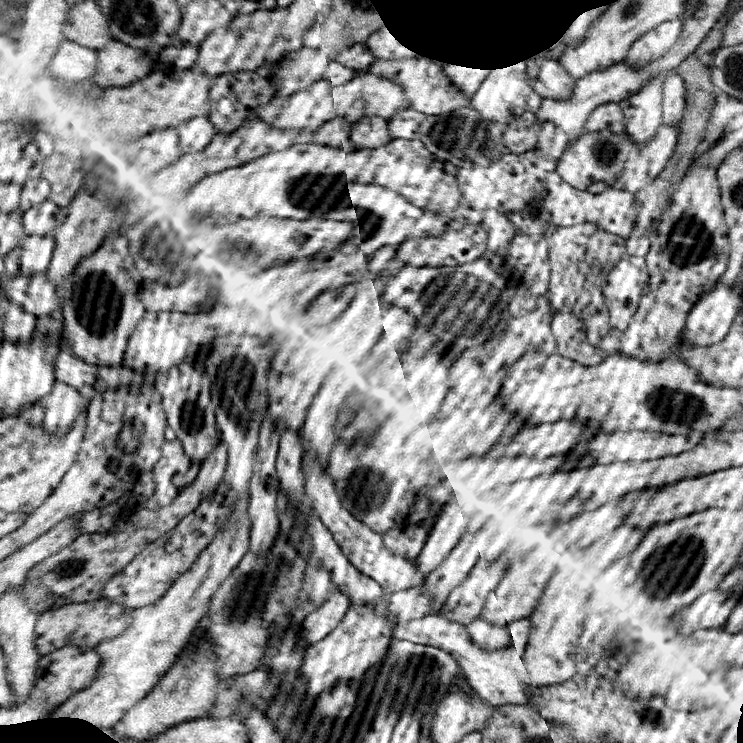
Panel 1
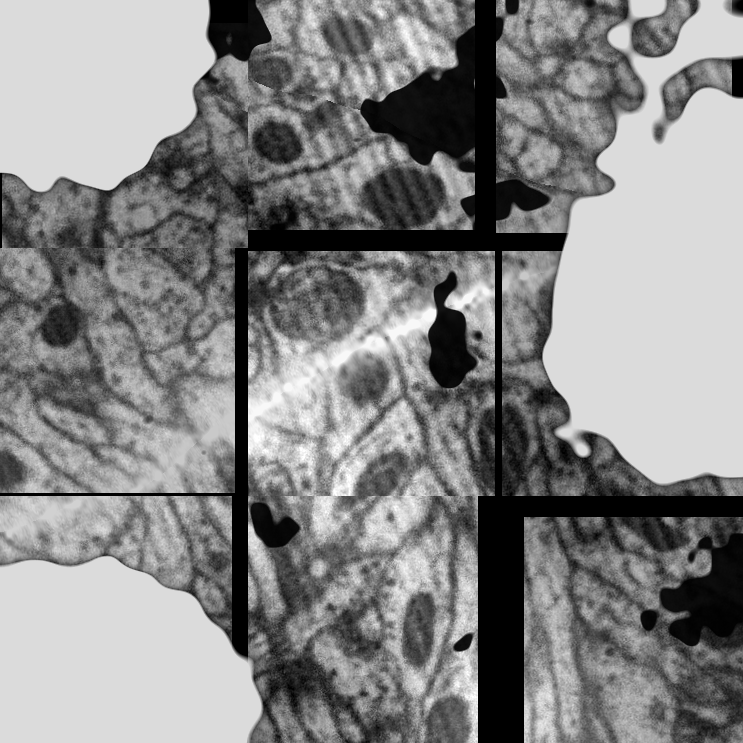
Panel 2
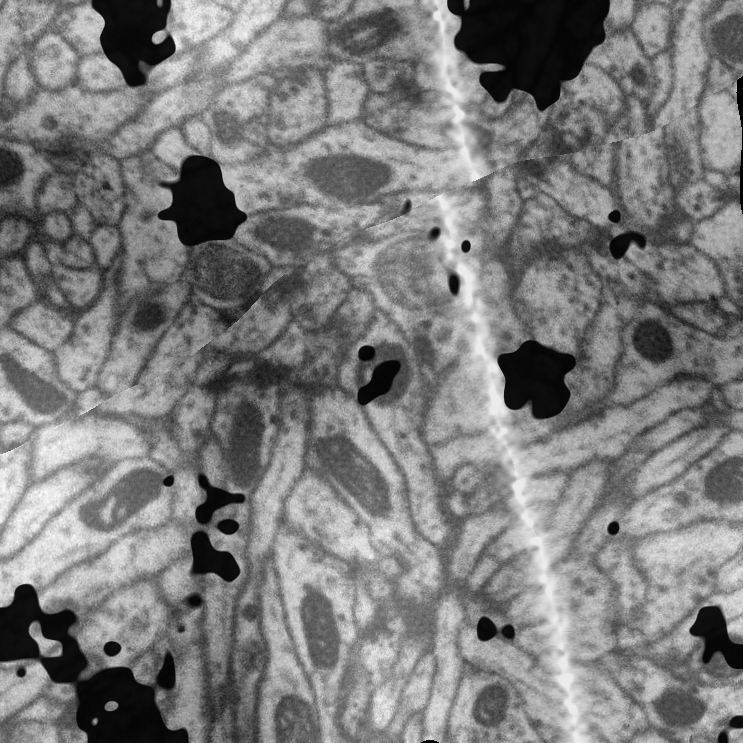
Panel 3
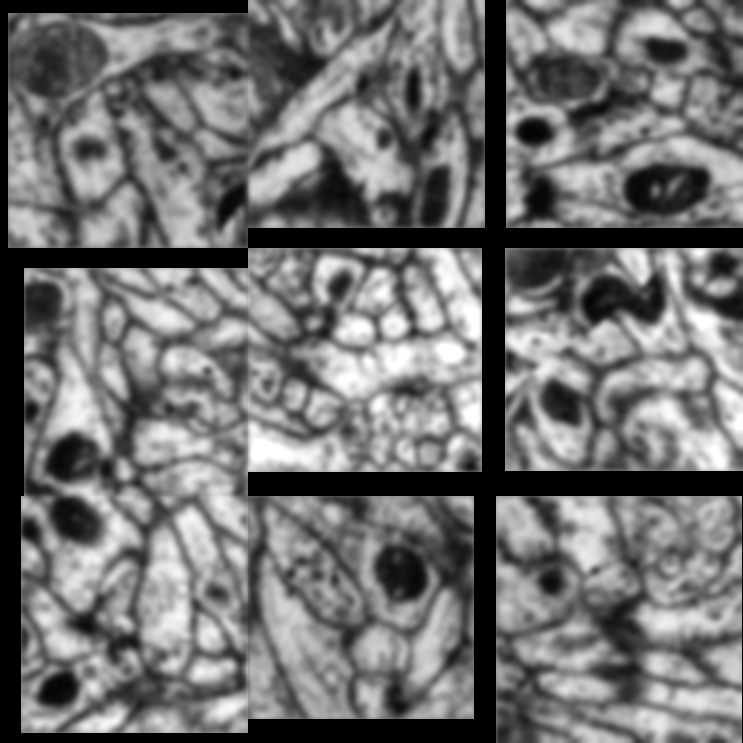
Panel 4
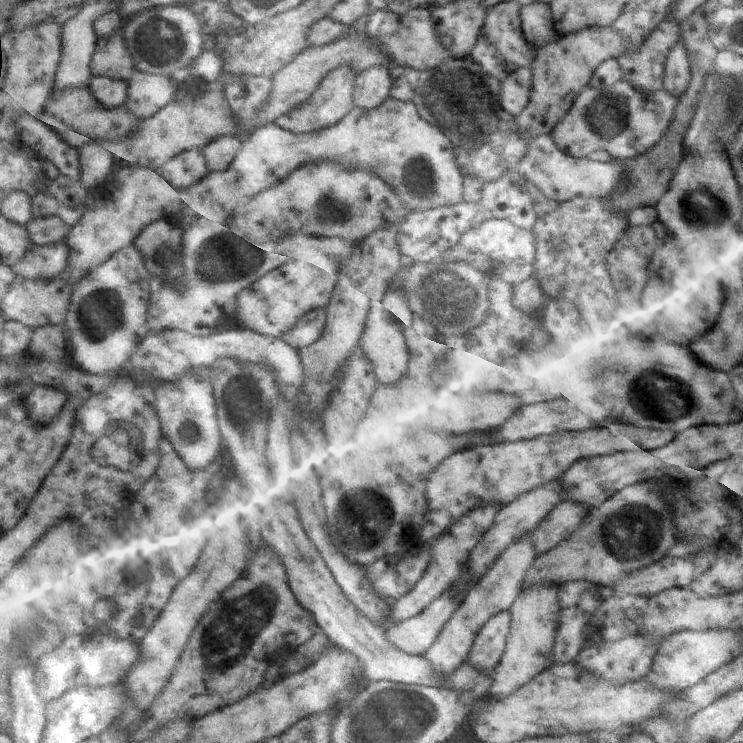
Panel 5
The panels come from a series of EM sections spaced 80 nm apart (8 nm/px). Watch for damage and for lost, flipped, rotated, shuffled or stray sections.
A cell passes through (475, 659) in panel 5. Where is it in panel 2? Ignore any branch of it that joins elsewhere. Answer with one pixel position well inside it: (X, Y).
(210, 600)

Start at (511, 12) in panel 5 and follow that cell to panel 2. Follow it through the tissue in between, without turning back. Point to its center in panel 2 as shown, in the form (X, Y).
(230, 71)

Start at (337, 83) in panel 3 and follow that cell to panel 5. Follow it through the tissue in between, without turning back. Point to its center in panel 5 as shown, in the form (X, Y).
(370, 88)

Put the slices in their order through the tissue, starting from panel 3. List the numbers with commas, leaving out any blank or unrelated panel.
3, 2, 4, 1, 5

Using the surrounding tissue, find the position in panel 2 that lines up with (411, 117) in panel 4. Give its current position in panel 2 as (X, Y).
(417, 651)

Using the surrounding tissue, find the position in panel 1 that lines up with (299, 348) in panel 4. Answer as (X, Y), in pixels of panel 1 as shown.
(191, 86)

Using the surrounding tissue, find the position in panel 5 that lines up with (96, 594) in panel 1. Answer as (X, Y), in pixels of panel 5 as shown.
(86, 627)

